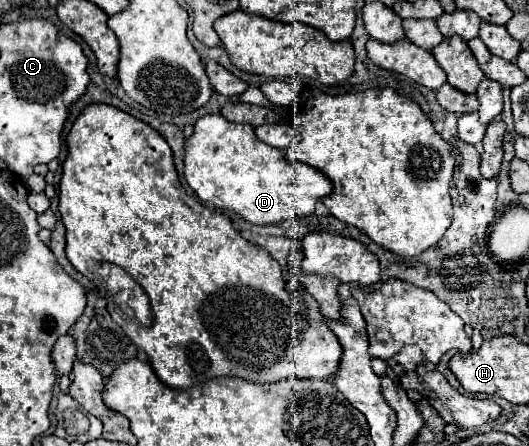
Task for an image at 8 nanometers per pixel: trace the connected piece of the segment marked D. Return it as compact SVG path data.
M206 114L186 140L184 176L200 200L232 210L252 224L280 224L294 216L312 214L316 204L332 194L332 182L308 164L286 158L260 142L252 126L228 122L222 114Z

